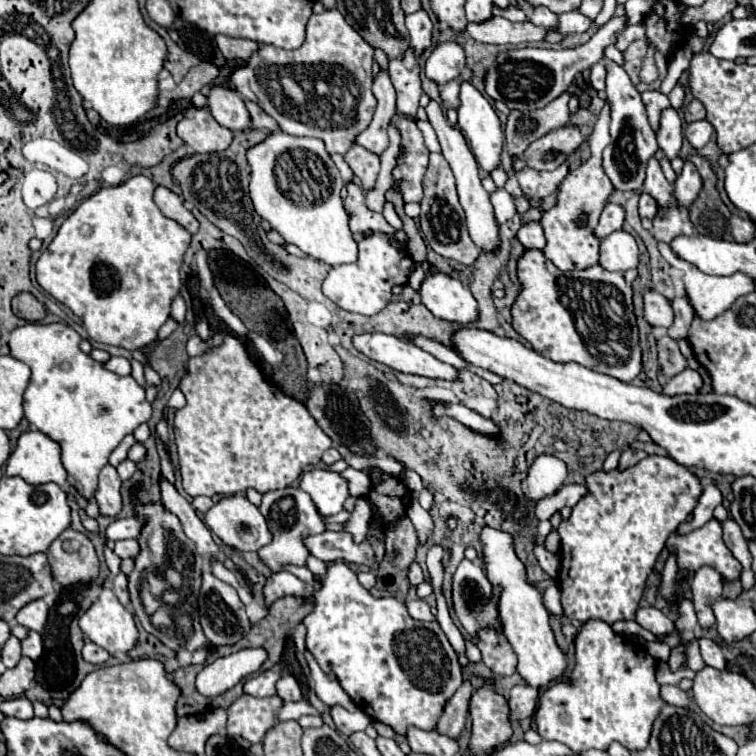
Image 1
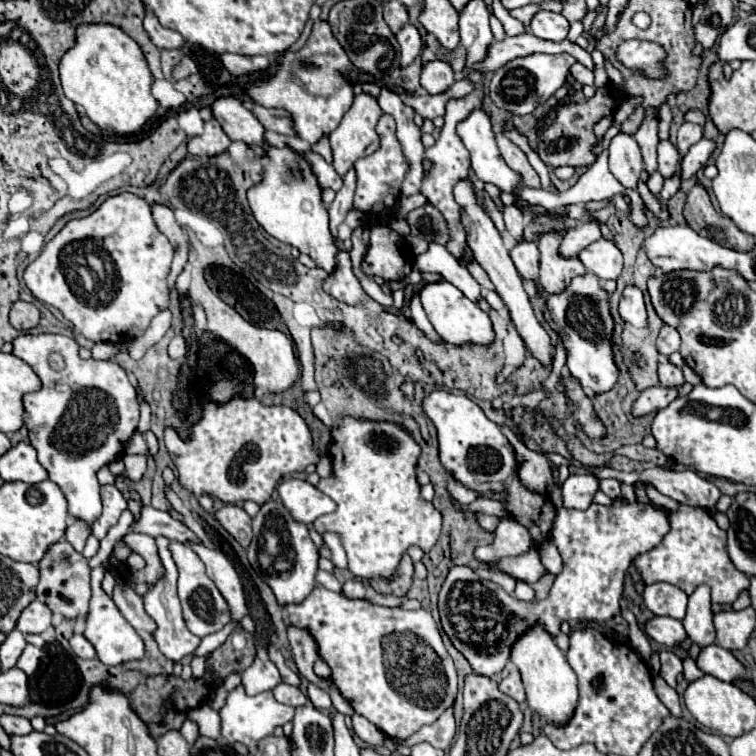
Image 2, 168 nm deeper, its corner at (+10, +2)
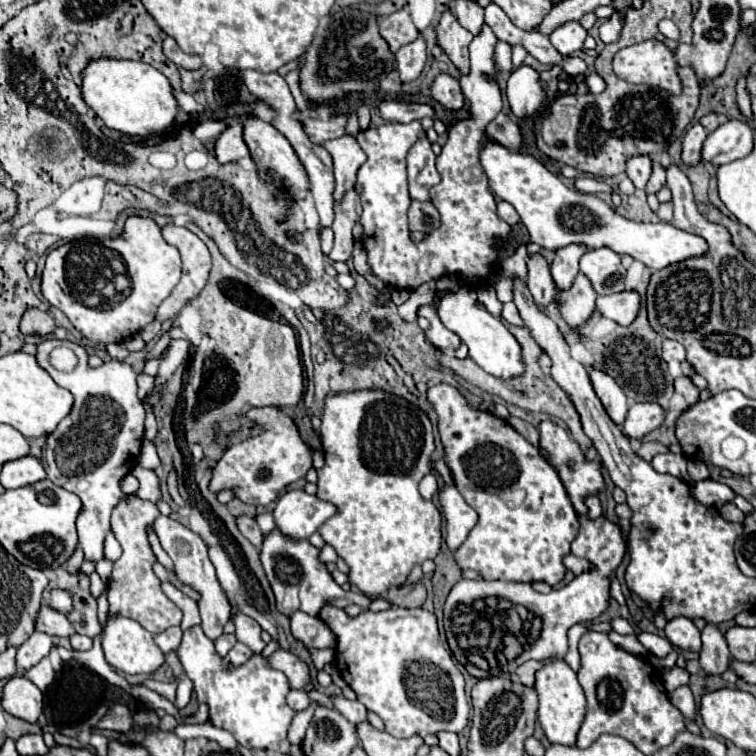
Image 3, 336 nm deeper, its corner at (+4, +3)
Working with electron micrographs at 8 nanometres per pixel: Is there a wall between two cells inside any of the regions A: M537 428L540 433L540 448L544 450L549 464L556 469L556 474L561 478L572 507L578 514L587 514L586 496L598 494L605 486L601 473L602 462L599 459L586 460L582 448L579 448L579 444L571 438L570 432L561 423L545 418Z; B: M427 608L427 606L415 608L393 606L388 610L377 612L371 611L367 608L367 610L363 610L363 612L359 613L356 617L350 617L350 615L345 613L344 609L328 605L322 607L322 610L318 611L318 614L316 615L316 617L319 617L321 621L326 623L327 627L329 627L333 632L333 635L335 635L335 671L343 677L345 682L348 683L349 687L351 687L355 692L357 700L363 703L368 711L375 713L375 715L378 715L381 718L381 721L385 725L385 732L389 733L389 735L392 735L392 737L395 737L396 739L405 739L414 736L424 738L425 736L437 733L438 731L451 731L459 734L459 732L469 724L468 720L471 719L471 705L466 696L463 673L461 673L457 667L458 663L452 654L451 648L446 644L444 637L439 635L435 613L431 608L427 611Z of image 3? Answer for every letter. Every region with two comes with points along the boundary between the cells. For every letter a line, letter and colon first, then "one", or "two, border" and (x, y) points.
A: one
B: one

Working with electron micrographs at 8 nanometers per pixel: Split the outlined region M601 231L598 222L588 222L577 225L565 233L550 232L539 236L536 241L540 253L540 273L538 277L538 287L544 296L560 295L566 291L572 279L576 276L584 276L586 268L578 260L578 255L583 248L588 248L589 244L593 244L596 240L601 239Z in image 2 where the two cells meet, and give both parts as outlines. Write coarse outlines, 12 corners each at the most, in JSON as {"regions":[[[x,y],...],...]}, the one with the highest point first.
{"regions":[[[598,222],[563,233],[562,259],[578,257],[601,238]],[[544,233],[538,287],[544,296],[560,295],[572,279],[586,274],[578,257],[559,255],[562,235]]]}

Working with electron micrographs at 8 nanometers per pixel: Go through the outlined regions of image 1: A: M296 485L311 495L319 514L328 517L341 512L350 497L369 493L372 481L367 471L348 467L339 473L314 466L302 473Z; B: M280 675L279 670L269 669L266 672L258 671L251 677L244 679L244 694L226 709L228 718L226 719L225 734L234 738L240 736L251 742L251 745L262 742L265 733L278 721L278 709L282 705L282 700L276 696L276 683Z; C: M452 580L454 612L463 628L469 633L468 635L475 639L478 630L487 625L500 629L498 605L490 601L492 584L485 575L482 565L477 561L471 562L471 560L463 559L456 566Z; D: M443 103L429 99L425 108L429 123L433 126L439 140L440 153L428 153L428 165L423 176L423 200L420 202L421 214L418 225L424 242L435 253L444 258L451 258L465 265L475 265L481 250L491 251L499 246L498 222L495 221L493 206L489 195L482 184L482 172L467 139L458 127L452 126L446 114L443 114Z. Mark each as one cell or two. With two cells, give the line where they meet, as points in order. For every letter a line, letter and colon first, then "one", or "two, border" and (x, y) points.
A: two, border (341, 473), (348, 485), (350, 496)
B: two, border (244, 694), (246, 693), (253, 697), (275, 695)
C: one
D: two, border (440, 152), (452, 172), (458, 201), (464, 212), (468, 235), (480, 250)

